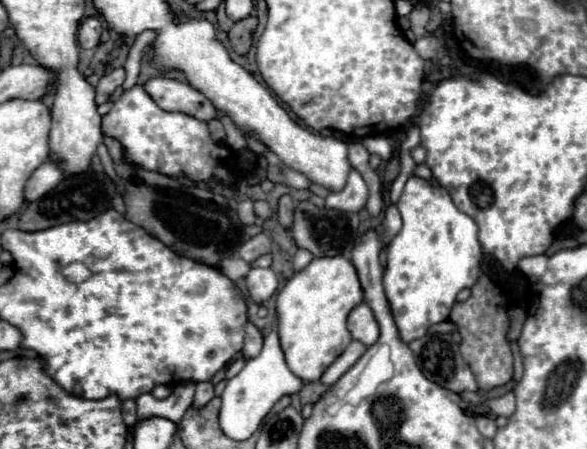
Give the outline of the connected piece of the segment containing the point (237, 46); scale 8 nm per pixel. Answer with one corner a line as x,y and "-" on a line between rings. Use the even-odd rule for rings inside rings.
247,17
237,21
231,31
229,31
229,41
231,41
231,49
239,55
247,55
251,49
251,39
253,39
253,31
257,27
257,17

